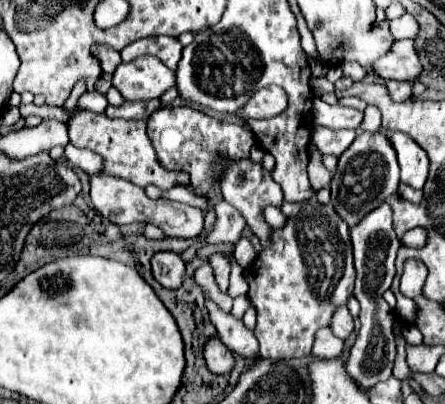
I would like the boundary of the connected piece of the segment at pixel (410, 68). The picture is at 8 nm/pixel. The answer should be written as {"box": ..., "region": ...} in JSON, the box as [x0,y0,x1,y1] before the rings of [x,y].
{"box":[372,39,422,81],"region":[[[398,39],[392,43],[390,51],[372,63],[374,75],[382,79],[396,81],[414,81],[418,73],[422,73],[422,65],[418,65],[418,55],[414,51],[412,39]]]}

